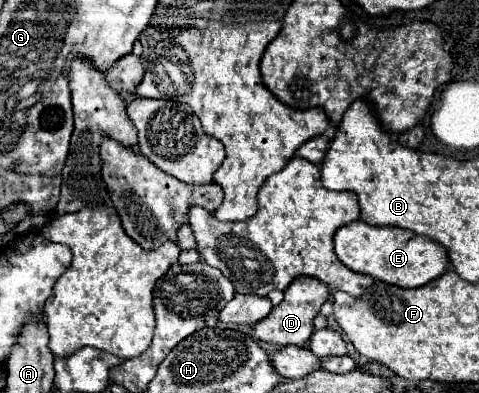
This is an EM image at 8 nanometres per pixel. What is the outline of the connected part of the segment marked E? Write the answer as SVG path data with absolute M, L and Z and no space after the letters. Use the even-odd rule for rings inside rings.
M352 221L334 233L334 247L338 259L352 271L368 273L380 281L406 289L426 285L440 277L448 267L444 247L424 235L416 235L400 227L372 227L364 221Z

